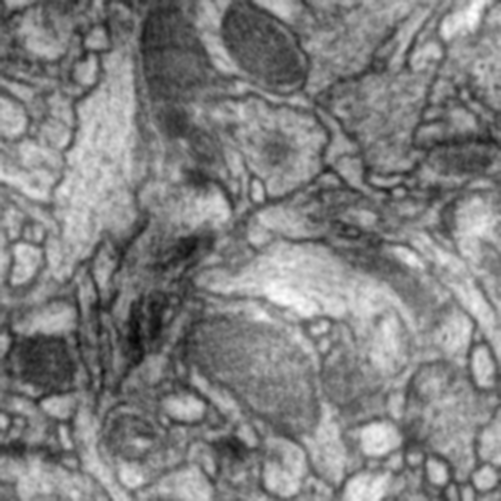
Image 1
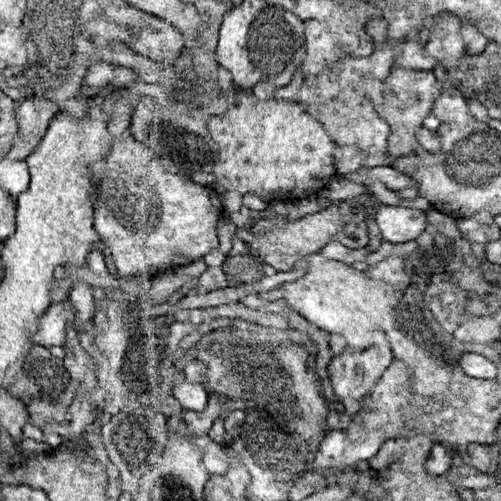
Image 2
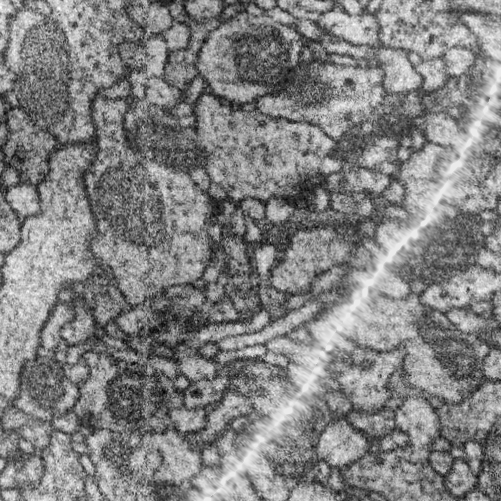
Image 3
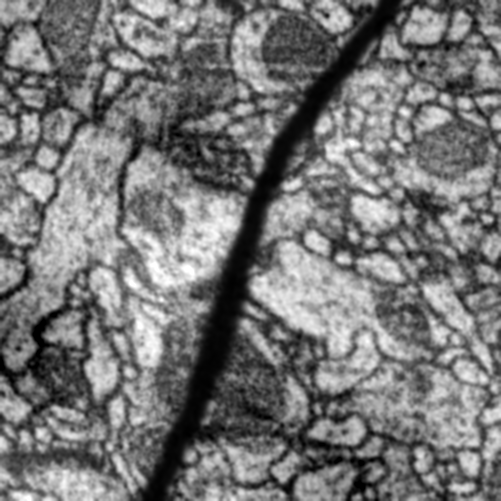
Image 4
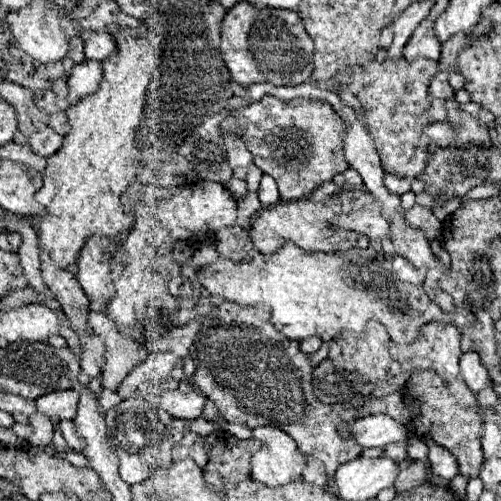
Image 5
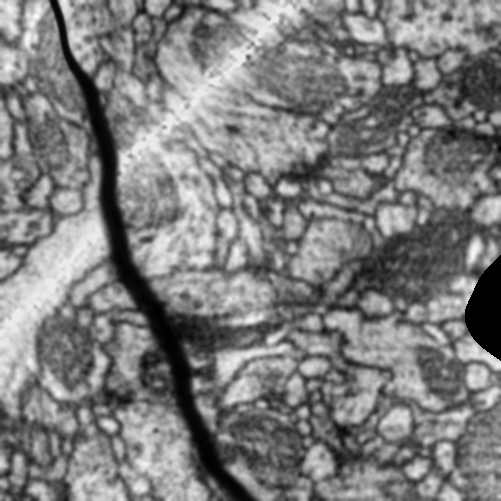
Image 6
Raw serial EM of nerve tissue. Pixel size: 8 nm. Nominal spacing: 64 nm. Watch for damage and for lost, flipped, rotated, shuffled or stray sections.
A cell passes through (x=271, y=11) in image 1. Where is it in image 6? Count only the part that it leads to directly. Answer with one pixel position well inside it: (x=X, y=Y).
(x=367, y=32)

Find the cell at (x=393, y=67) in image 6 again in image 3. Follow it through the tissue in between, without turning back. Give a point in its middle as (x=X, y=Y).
(x=400, y=77)

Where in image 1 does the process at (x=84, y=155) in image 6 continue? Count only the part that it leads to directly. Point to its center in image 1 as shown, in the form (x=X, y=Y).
(x=61, y=107)

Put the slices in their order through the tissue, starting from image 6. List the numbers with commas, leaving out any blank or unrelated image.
6, 3, 2, 4, 1, 5

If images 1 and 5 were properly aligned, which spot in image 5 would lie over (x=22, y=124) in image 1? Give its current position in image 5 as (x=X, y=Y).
(x=8, y=129)

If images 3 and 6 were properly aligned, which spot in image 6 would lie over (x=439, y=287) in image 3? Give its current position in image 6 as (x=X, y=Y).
(x=423, y=303)

